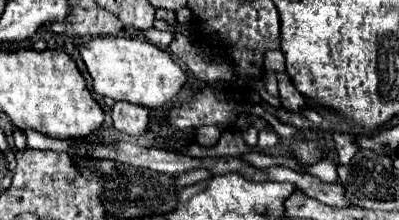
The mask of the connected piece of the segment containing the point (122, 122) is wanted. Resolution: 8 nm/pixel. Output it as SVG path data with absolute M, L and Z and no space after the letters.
M115 102L113 110L113 126L129 136L143 136L149 124L149 110L143 108L141 104L133 104L133 102Z

